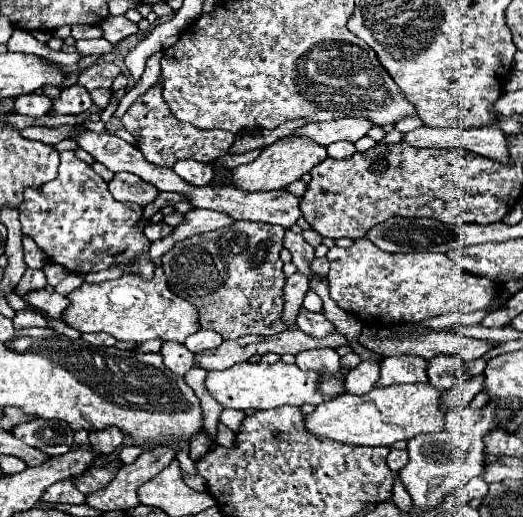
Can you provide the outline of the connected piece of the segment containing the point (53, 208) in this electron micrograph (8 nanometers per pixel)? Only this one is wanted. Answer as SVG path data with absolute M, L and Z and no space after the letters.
M73 151L61 153L59 175L53 181L43 183L43 187L27 187L23 193L23 203L19 205L19 221L23 225L23 235L31 237L51 263L59 263L71 273L95 273L109 269L111 265L127 263L133 263L127 267L127 275L135 273L143 279L151 279L155 271L155 263L147 259L147 247L151 247L151 241L143 235L143 229L151 221L143 221L143 207L115 201L107 191L107 183L85 161L77 159Z

